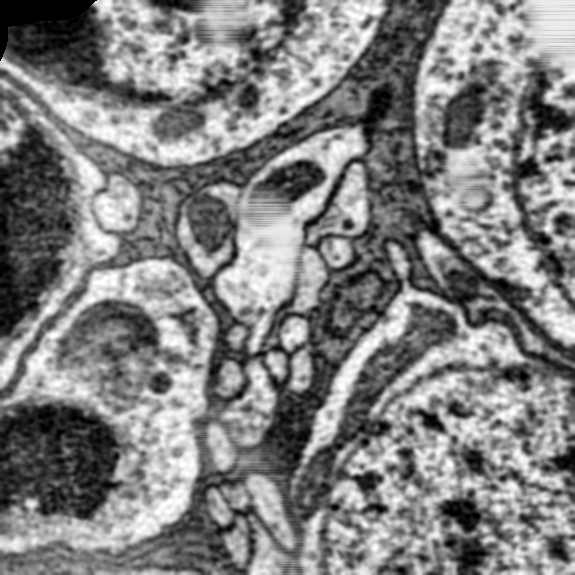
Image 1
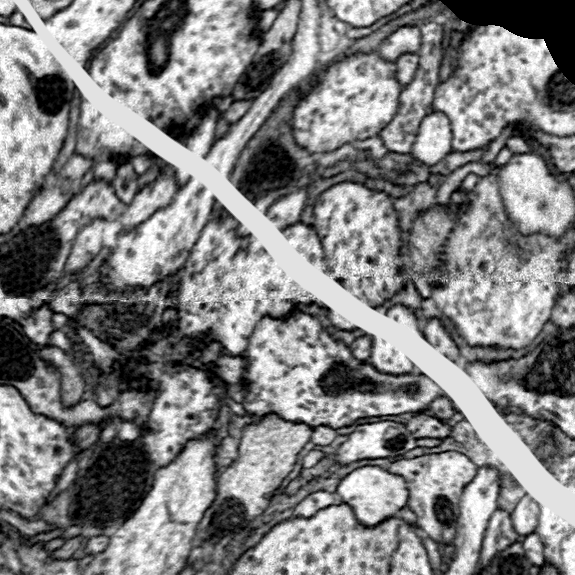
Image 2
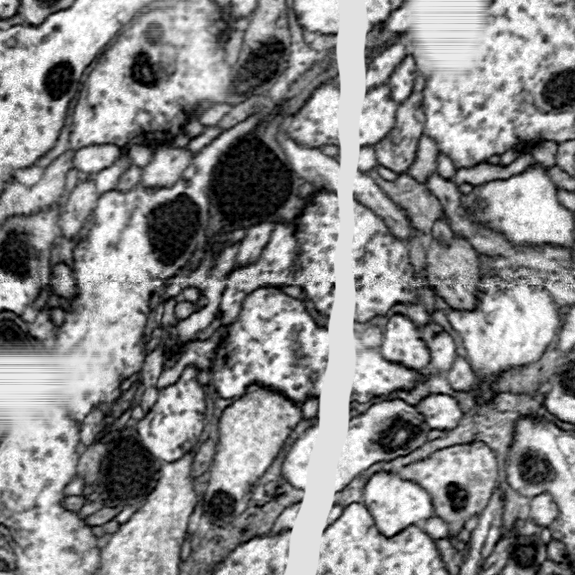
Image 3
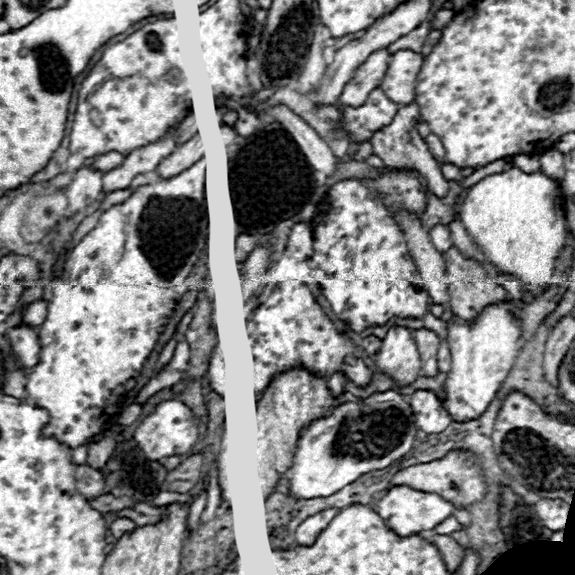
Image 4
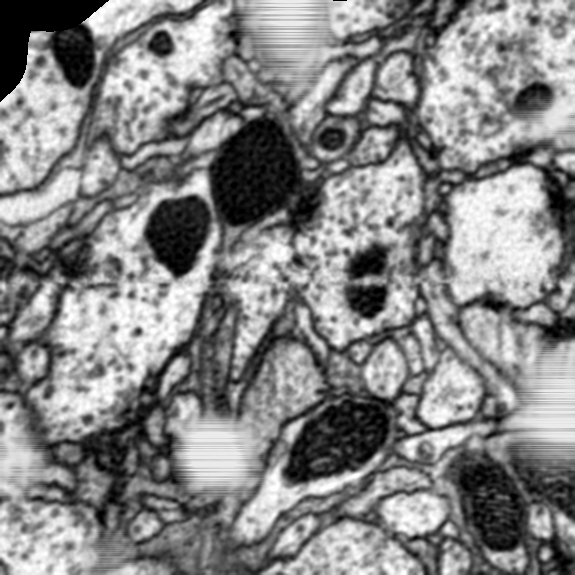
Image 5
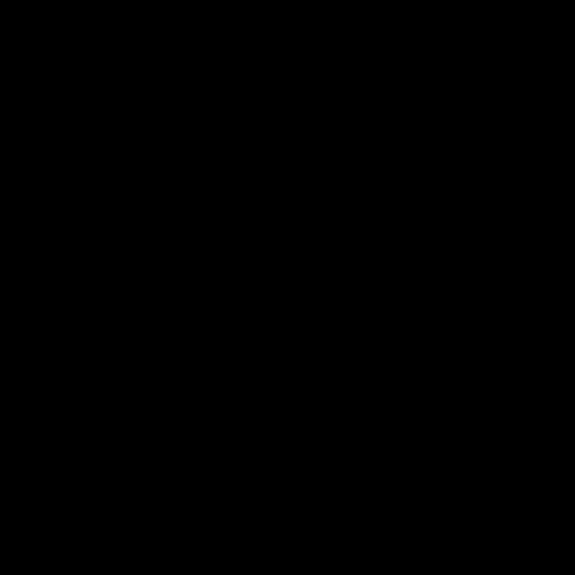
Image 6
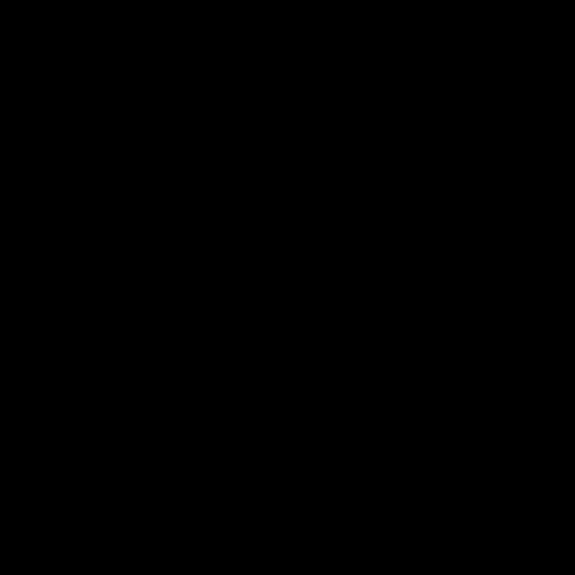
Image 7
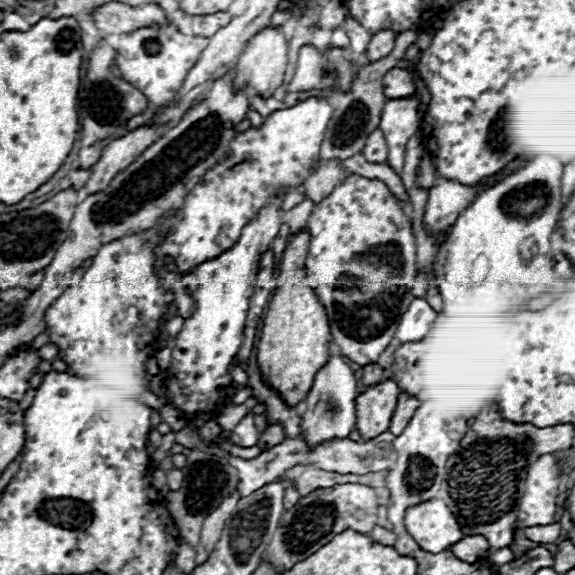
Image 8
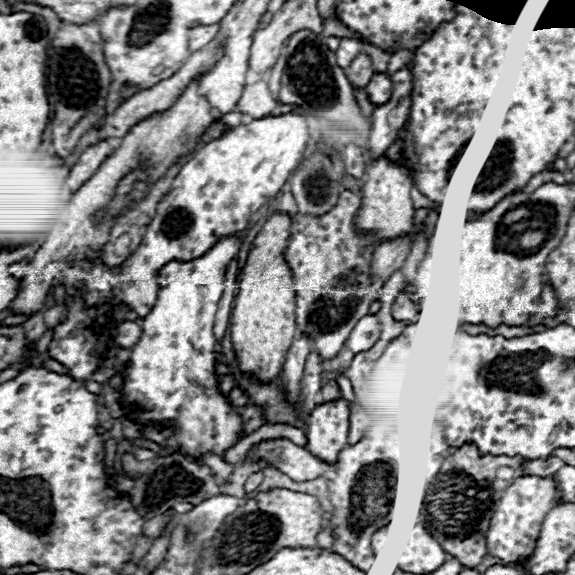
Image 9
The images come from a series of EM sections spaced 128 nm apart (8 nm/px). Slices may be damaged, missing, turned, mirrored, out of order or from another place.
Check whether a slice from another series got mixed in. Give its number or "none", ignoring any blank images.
1

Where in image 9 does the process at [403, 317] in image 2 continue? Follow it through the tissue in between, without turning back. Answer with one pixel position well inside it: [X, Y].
[326, 433]

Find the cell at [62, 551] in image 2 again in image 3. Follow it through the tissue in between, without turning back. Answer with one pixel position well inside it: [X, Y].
[108, 514]

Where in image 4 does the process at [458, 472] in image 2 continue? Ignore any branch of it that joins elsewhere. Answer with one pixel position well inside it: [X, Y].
[458, 478]

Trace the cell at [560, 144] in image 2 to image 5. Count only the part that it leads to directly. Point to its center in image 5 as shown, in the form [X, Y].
[570, 162]

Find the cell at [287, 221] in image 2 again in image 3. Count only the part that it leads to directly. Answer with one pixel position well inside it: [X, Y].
[251, 246]

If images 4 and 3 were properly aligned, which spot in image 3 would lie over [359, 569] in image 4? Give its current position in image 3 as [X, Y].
[361, 572]

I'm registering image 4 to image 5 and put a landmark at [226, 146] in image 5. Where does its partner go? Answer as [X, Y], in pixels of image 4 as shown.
[234, 144]

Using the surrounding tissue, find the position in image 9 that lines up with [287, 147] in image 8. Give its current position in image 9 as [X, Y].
[270, 153]

